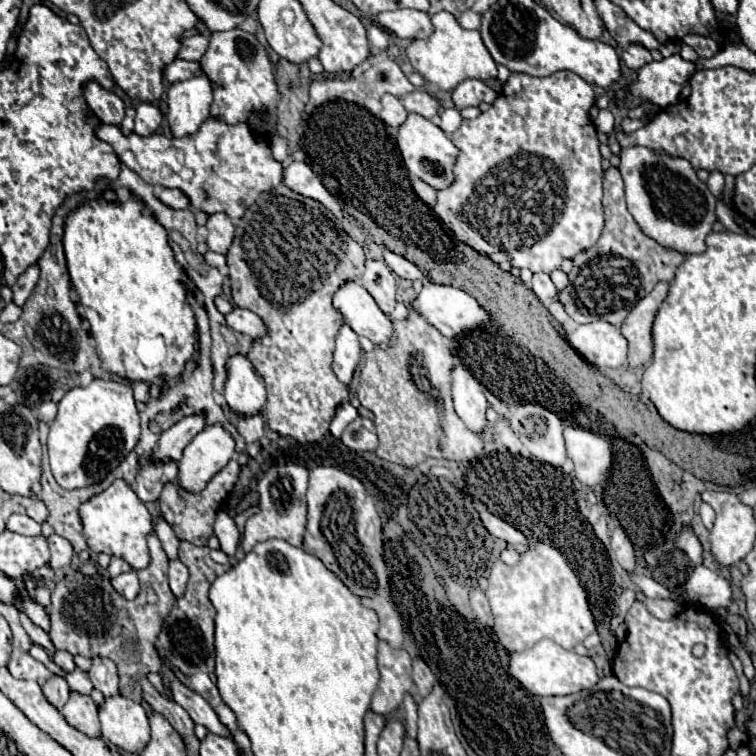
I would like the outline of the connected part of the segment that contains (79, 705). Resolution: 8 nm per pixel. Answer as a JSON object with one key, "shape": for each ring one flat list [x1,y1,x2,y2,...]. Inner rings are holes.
{"shape":[[71,693,71,699,63,707,61,715,65,717,65,721,71,727,85,733,87,737,99,737,101,735,101,725,97,719,97,707,95,707,91,697]]}

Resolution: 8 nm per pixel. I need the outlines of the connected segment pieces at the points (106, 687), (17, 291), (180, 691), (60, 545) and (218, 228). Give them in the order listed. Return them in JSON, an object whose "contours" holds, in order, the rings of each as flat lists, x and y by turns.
{"contours":[[[95,657,93,667,89,671,89,679,97,691,103,693,103,697,111,697,119,693,119,675,117,667,111,659,105,657]],[[33,263,31,267,27,267,27,271,25,271,25,273,17,279,17,283,13,285,13,301,15,301,19,307,21,307,21,305,27,301,27,297,33,293,37,281,39,281,39,265]],[[173,681,169,685,171,693,173,693,173,699,191,715,191,719,203,727,207,727,211,733,215,735,223,735,223,737,233,737,231,731,219,721,217,713,211,709,211,705,201,697,197,695,195,691,187,689,181,681]],[[57,533,49,535,47,541,49,541,49,549,51,549,51,561,49,561,49,565,53,569,67,567,71,563,71,557,73,557,73,545,67,539,63,539,61,535,57,535]],[[215,213,209,217,207,221,207,231,209,231,209,237,207,237,207,245,211,251,215,253,221,253,225,255,227,249,231,247,231,241,233,241,233,223,231,219,225,215,225,213]]]}

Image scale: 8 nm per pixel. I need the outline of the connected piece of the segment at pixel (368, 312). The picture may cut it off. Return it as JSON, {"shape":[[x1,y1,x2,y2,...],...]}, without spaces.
{"shape":[[359,281,343,283,333,295,333,307,357,335,371,339,375,345,387,347,393,333,391,319,377,307,375,299]]}

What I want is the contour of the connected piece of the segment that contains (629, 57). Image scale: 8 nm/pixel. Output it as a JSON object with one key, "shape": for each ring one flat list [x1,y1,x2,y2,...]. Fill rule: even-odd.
{"shape":[[629,45,629,49,623,51,621,59,623,59,623,63,625,63,629,69,641,69,643,65,647,65,647,63,653,61,651,53,649,53,643,45]]}

